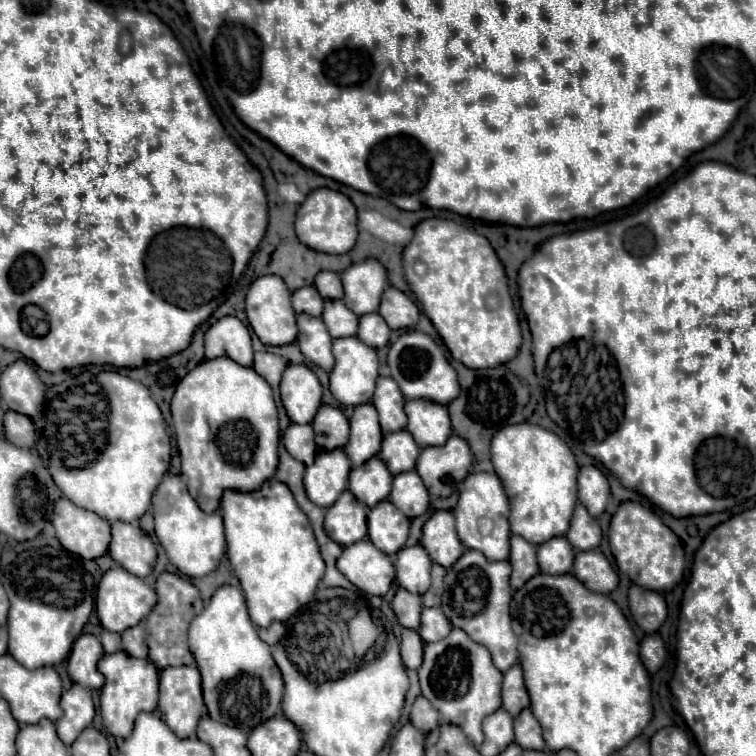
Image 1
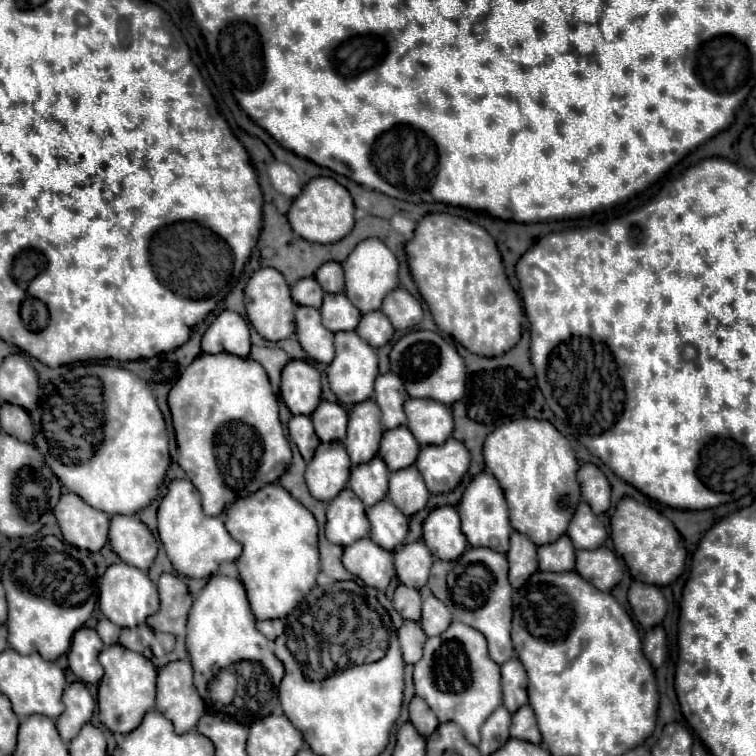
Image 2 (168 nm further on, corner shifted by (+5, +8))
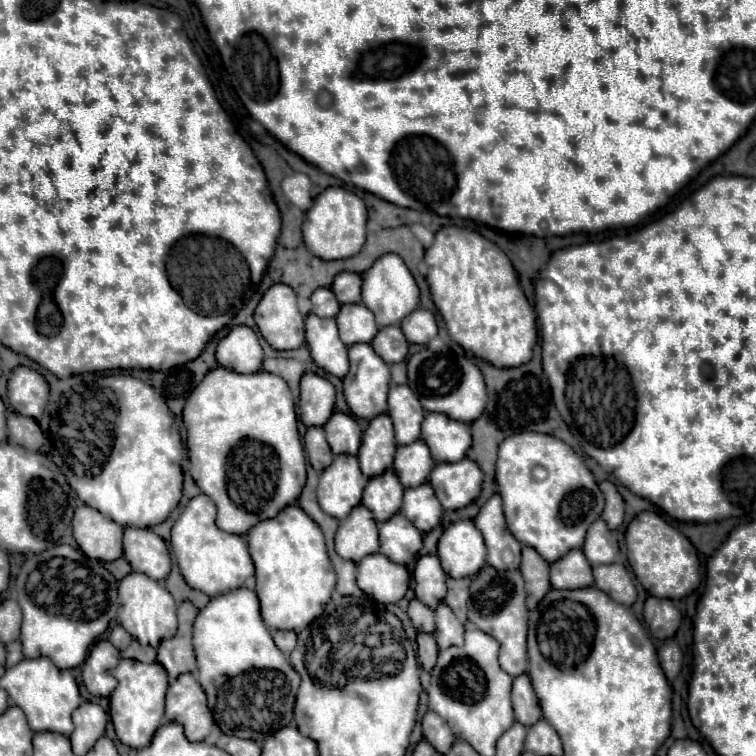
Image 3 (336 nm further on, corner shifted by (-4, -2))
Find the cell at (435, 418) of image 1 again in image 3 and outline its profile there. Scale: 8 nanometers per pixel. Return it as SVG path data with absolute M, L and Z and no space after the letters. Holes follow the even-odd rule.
M436 412L426 414L422 424L422 440L428 444L436 462L458 462L472 446L468 424L460 424Z

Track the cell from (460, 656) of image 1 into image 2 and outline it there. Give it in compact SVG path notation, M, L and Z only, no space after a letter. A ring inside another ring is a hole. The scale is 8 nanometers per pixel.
M451 622L443 634L427 638L423 658L415 664L413 682L417 696L431 706L439 722L453 720L475 746L479 744L479 730L483 722L501 704L499 664L489 658L483 634L461 622Z

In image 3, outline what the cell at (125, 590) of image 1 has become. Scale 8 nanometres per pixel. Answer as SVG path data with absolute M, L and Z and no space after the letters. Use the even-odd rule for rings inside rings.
M130 572L118 584L118 620L124 630L130 632L140 644L150 644L158 648L160 640L172 638L176 634L176 602L160 582L144 576L142 572Z

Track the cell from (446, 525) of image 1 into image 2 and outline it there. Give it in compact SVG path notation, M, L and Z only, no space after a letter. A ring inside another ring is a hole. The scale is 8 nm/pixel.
M441 506L431 510L423 522L423 542L439 560L457 560L465 548L459 514L453 506Z

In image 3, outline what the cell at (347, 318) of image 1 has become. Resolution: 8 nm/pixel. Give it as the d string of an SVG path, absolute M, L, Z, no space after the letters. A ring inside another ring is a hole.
M342 304L336 316L336 322L340 330L340 340L346 346L352 346L358 342L370 342L372 336L376 336L378 332L376 320L372 312L364 308L364 304Z

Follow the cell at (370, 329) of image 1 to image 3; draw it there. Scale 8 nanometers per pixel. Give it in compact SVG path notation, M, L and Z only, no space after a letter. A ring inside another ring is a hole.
M398 326L392 328L380 328L376 338L370 342L374 352L386 362L386 364L396 364L402 362L408 354L408 340L400 332Z

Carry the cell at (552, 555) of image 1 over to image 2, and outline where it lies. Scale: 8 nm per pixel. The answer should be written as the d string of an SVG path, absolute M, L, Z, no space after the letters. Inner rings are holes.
M563 534L563 538L537 548L539 554L539 570L547 572L567 572L575 568L575 548L571 540Z

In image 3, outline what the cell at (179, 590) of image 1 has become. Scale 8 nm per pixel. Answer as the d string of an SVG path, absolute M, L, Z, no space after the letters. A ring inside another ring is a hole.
M184 602L178 606L178 632L170 640L162 640L158 648L158 662L166 668L170 678L194 672L196 670L196 658L192 650L192 624L198 614L198 608L190 602Z

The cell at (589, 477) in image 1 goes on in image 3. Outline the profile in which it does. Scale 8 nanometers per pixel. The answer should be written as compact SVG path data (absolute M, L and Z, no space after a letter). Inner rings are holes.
M608 480L600 484L600 490L604 492L604 498L606 498L602 520L608 524L608 528L616 530L624 522L624 500L618 494L616 486L612 482L608 482Z

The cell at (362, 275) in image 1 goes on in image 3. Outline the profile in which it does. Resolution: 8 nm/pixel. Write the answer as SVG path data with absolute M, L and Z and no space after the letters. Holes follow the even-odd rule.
M384 254L374 262L374 266L368 272L362 274L362 304L374 312L380 328L390 324L400 324L404 316L408 316L418 308L420 304L418 284L400 256Z

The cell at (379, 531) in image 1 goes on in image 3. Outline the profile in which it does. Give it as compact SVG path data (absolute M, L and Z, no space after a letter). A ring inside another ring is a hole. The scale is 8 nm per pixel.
M400 512L380 526L380 552L396 564L412 564L422 548L422 532Z

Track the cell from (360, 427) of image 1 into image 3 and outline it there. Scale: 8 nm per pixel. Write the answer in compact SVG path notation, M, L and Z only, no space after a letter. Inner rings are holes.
M380 414L370 420L368 430L364 432L362 446L358 452L360 468L364 476L372 478L380 472L392 470L392 460L396 452L396 440L394 440L394 428L388 414Z

